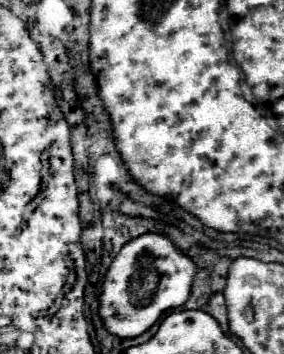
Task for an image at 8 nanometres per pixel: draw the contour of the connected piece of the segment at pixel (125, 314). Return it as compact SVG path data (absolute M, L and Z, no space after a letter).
M142 234L134 240L130 240L128 244L122 246L118 256L112 260L112 264L106 272L104 284L102 284L98 314L104 320L104 328L118 338L136 338L136 336L144 334L166 310L178 308L186 302L186 298L190 294L194 274L196 274L194 262L186 254L178 252L176 246L168 238L164 238L160 234Z

